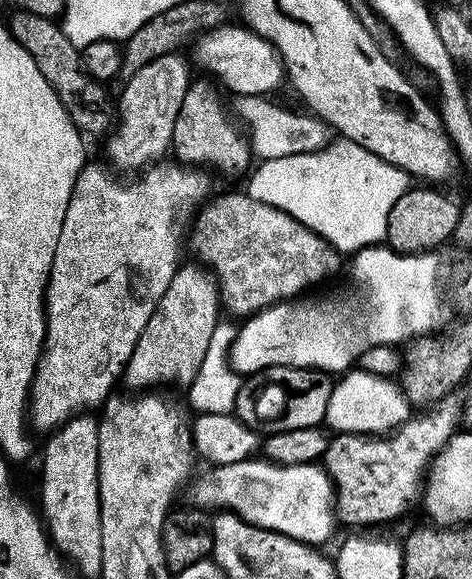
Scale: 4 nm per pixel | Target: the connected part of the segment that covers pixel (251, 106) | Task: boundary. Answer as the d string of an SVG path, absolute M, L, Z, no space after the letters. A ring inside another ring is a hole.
M238 96L235 101L235 104L232 104L233 111L248 133L251 153L259 161L318 152L331 143L330 125L316 115L301 116L290 108L281 108L280 105L273 104L266 96Z

